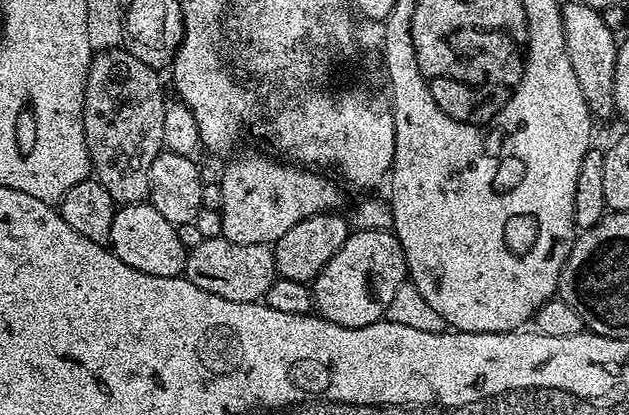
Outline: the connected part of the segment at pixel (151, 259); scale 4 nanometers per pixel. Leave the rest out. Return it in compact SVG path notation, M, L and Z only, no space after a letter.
M149 202L141 204L124 204L116 207L113 218L113 230L109 245L116 258L125 262L125 266L133 266L133 270L141 270L145 274L153 274L161 278L170 276L183 276L187 267L188 249L184 248L181 238L177 238L177 227L169 222Z

